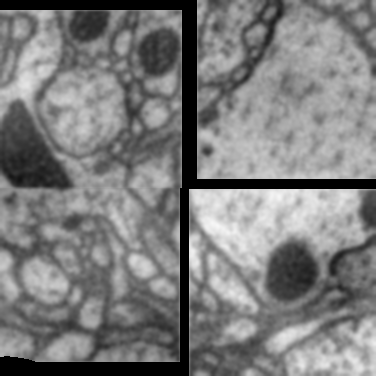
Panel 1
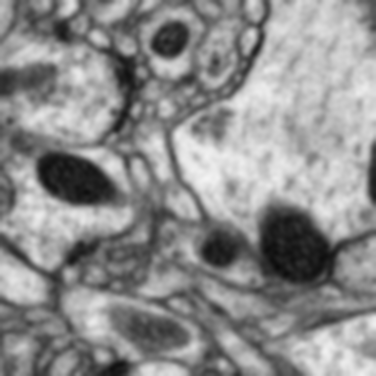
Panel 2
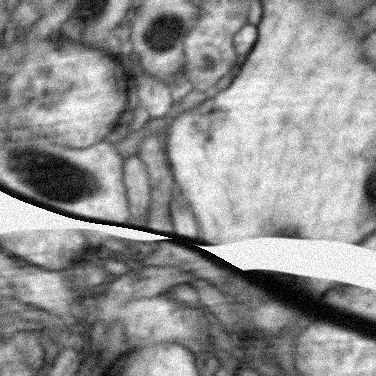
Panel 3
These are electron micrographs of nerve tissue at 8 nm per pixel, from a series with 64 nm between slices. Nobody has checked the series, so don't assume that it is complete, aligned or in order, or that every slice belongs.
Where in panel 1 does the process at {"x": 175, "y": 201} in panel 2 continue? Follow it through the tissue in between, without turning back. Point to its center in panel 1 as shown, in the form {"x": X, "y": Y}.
{"x": 197, "y": 244}

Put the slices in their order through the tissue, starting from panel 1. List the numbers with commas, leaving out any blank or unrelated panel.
1, 3, 2

